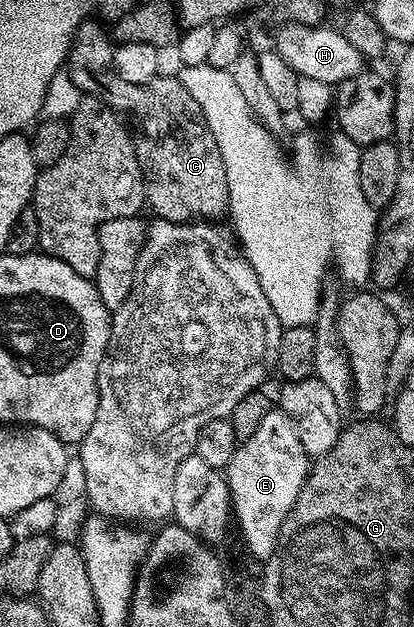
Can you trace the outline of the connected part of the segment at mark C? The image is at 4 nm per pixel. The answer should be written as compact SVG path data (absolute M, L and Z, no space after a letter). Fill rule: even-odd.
M95 19L81 22L79 30L75 32L75 41L67 52L65 73L71 76L71 81L80 89L80 94L104 101L133 130L135 154L143 172L145 201L149 209L151 205L154 216L160 221L171 221L175 225L194 223L200 219L219 219L215 217L222 213L224 216L228 212L229 203L229 179L225 179L225 159L221 159L217 139L213 139L213 131L209 131L209 123L205 123L205 115L201 107L197 107L197 99L193 99L193 95L189 95L189 91L185 91L183 84L174 76L164 76L147 85L129 83L126 79L121 79L121 75L113 67L114 63L115 45L108 30Z

